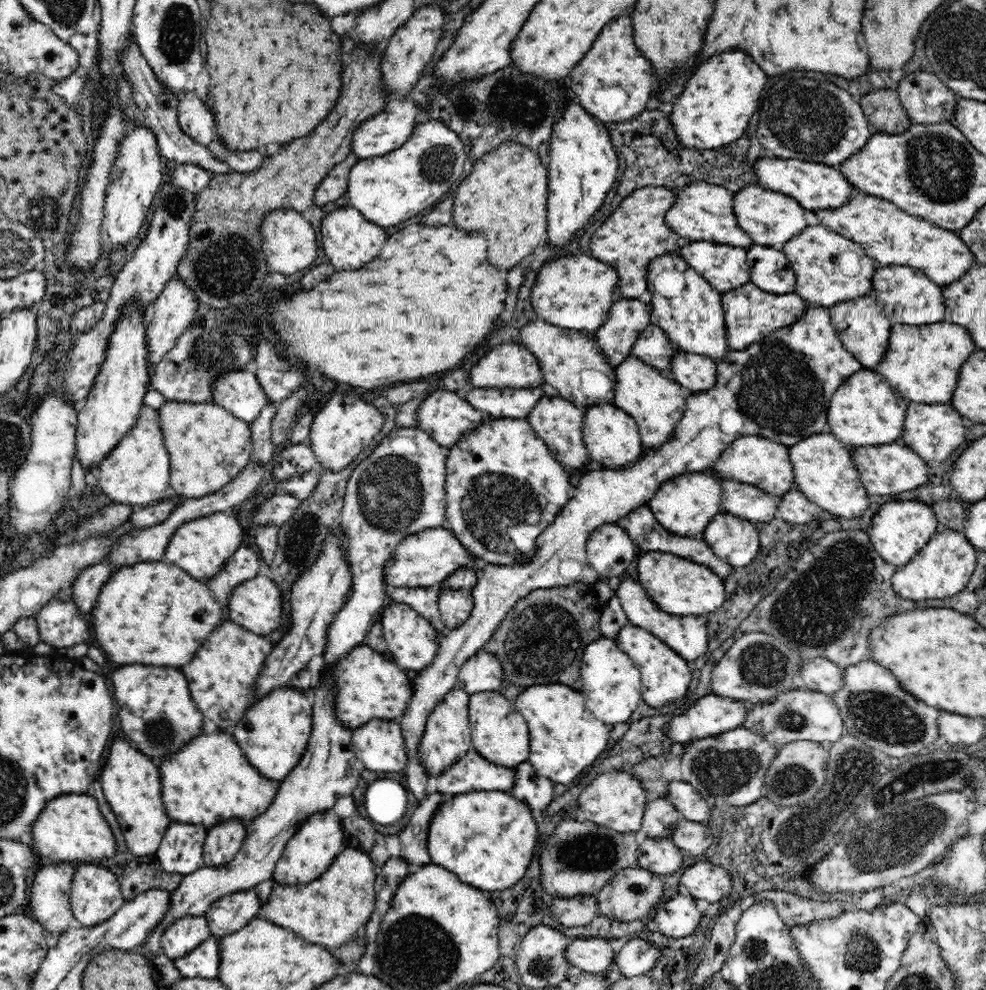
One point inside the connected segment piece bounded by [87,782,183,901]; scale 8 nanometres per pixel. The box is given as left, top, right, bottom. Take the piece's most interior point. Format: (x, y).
(136, 875)

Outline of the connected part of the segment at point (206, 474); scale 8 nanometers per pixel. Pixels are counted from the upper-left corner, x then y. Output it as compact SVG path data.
M168 401L158 409L161 434L172 462L172 492L185 499L201 498L222 490L251 460L253 441L249 424L214 402Z

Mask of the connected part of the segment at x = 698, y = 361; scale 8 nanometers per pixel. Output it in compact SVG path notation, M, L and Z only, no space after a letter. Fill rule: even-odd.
M676 348L670 366L670 376L693 393L708 390L716 384L717 366L709 356Z

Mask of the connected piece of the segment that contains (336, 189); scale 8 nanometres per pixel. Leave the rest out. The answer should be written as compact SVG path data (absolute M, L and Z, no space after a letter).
M350 153L346 160L336 164L320 182L320 186L314 192L313 205L323 204L338 200L347 190L347 180L350 169L358 162L356 154Z

